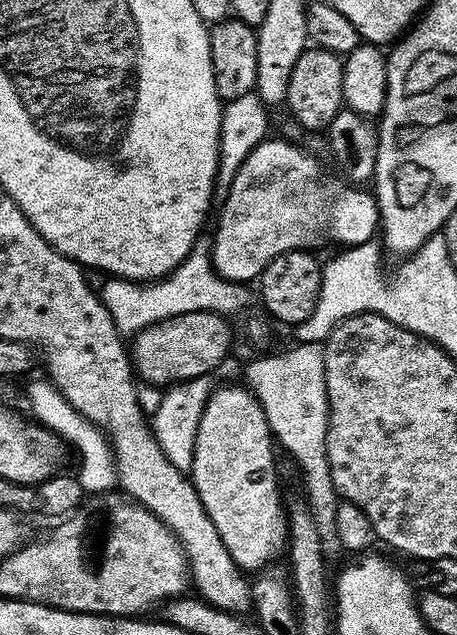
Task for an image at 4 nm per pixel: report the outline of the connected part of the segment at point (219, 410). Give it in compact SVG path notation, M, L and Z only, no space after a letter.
M217 386L206 401L205 411L198 421L190 478L210 521L214 521L214 529L218 529L218 537L222 537L222 545L226 545L230 557L241 571L251 573L264 569L259 567L266 566L271 559L279 555L281 558L286 547L288 521L285 504L280 504L280 483L276 480L276 459L272 456L274 440L266 413L247 386L239 386Z

